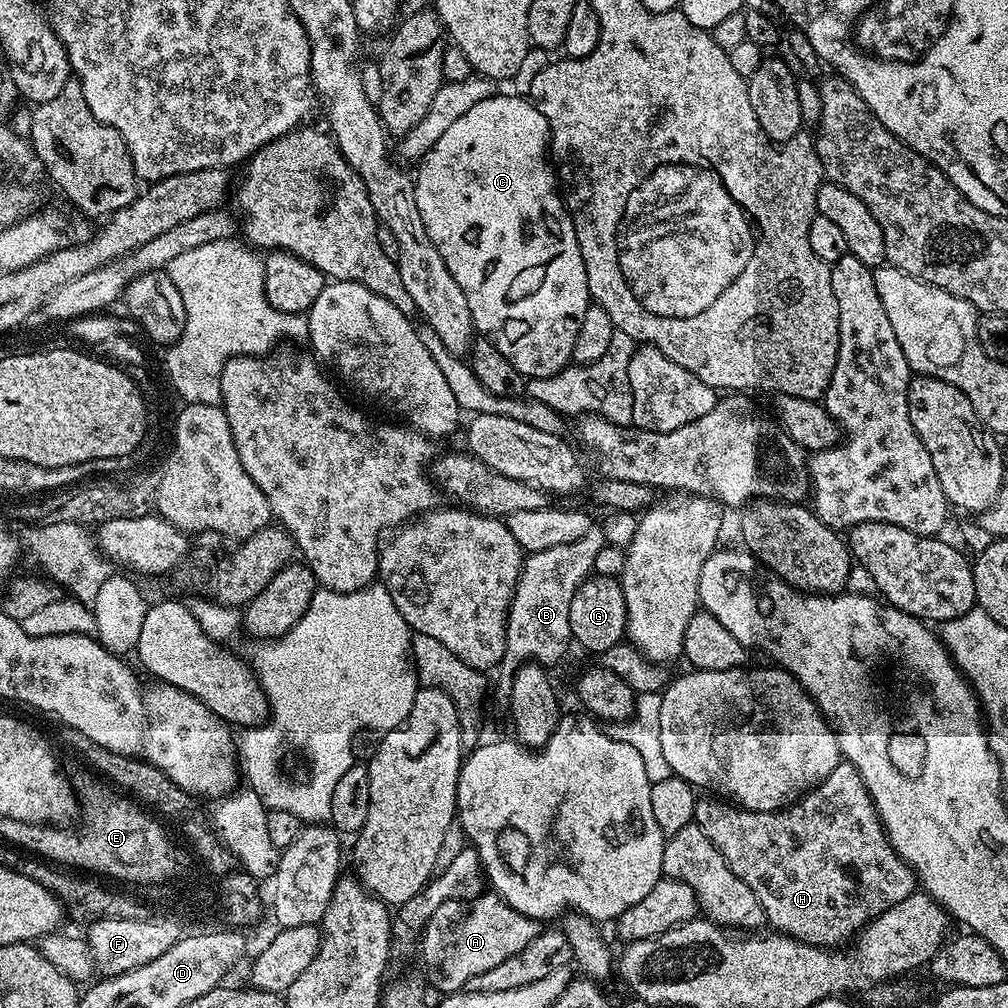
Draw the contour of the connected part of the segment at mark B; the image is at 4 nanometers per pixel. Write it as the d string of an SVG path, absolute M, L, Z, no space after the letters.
M593 526L578 538L578 542L570 542L566 546L550 546L550 550L529 552L523 557L520 567L520 577L517 579L516 588L513 590L512 604L508 609L508 628L506 630L505 654L498 665L500 677L494 680L496 700L500 706L507 705L512 690L514 674L524 664L543 664L553 666L568 652L568 647L573 647L572 631L570 630L570 602L574 602L574 594L582 582L593 575L594 557L598 550L605 546L603 527Z

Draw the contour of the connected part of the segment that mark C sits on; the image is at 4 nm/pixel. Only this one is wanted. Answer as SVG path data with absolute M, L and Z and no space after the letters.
M494 94L478 106L466 110L458 122L454 122L434 142L434 146L419 161L417 172L414 172L416 182L416 197L418 198L418 214L422 214L422 226L426 226L426 234L430 234L430 242L434 242L434 250L442 254L442 262L446 262L446 270L454 274L454 282L466 294L466 306L470 306L472 323L475 331L483 339L488 340L526 378L533 380L546 380L559 377L560 371L569 367L572 360L572 351L579 327L582 326L583 315L590 305L588 283L586 282L586 266L582 262L582 250L578 250L578 238L574 234L572 217L568 215L567 208L561 193L558 191L558 180L554 175L554 164L550 159L550 141L548 138L548 123L546 118L536 109L531 99L520 96L500 96Z

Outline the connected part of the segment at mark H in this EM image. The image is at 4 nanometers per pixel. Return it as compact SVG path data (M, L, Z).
M841 762L818 787L779 812L752 812L720 798L708 799L712 800L697 799L695 824L714 842L726 866L754 890L765 921L783 935L836 950L847 945L874 918L917 891L915 872L888 840L876 804L853 764Z

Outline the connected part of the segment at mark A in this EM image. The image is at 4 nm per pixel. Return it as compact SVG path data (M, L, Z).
M483 894L467 902L448 901L430 915L418 937L420 960L424 963L423 975L440 994L467 989L470 978L486 974L486 970L506 962L506 958L530 946L537 931L537 921L514 910L514 906L507 904L501 896Z

